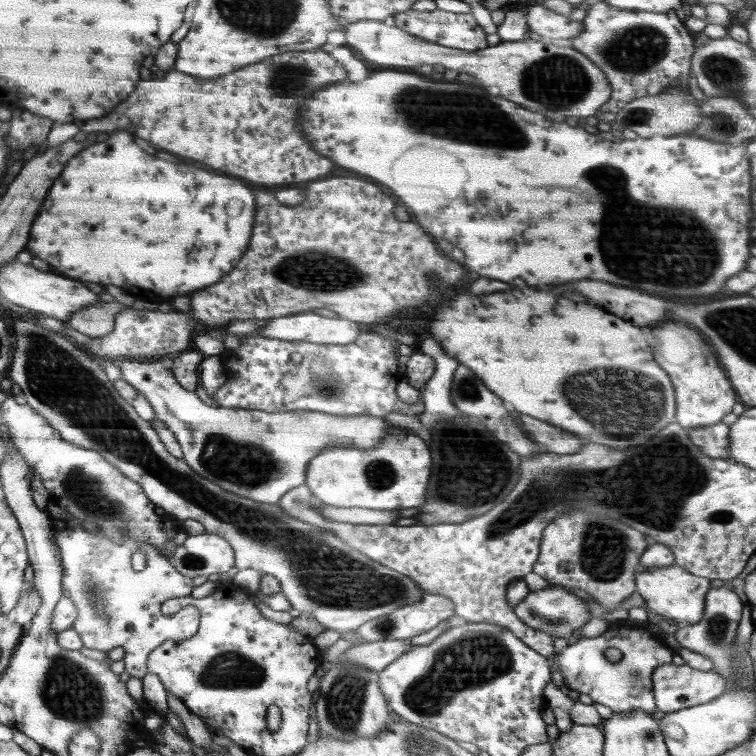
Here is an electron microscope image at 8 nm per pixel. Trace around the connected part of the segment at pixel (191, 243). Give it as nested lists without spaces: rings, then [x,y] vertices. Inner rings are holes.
[[[120,130],[120,132],[112,134],[106,142],[100,142],[100,144],[94,144],[94,146],[82,150],[80,154],[76,154],[76,158],[72,158],[72,162],[68,162],[68,178],[60,178],[60,182],[56,182],[56,186],[52,186],[52,198],[48,198],[48,202],[44,202],[44,206],[40,207],[38,216],[32,222],[24,257],[28,259],[34,256],[41,258],[52,267],[53,271],[72,280],[96,282],[102,285],[114,284],[114,286],[122,286],[128,290],[138,288],[145,294],[145,297],[154,294],[154,296],[167,296],[171,301],[175,297],[186,295],[186,292],[190,295],[198,288],[216,284],[222,276],[230,273],[236,262],[240,261],[240,257],[250,242],[250,235],[252,235],[254,200],[256,198],[252,196],[252,190],[246,184],[242,184],[242,180],[238,182],[236,178],[212,174],[212,172],[206,172],[206,170],[200,170],[194,166],[176,166],[176,164],[170,164],[156,156],[150,156],[136,146],[132,134]]]

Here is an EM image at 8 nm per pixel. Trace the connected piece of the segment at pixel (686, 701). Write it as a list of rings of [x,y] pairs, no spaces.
[[[674,663],[658,666],[652,674],[652,684],[655,694],[655,705],[658,708],[657,715],[673,713],[683,708],[690,708],[699,704],[710,702],[720,697],[728,690],[728,681],[712,669],[707,672],[691,668],[686,663],[676,665]]]

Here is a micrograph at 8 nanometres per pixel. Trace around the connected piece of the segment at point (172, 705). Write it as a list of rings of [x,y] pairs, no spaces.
[[[167,691],[166,698],[169,709],[178,715],[185,727],[187,736],[189,736],[197,747],[206,749],[205,745],[213,743],[209,729],[199,716],[192,714],[175,694]]]

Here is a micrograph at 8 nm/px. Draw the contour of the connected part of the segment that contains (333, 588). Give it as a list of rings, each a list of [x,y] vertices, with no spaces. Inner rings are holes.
[[[34,318],[20,319],[12,324],[12,338],[16,342],[16,350],[12,353],[12,366],[7,376],[20,386],[21,394],[28,401],[27,406],[44,415],[67,442],[95,450],[107,462],[118,467],[127,478],[139,482],[151,502],[162,507],[174,520],[198,520],[204,525],[206,533],[217,534],[226,539],[234,551],[235,567],[239,571],[256,569],[276,577],[294,614],[309,612],[326,629],[343,633],[356,630],[368,620],[382,618],[396,608],[422,600],[424,590],[414,579],[353,550],[332,532],[328,534],[324,530],[316,530],[308,522],[288,516],[277,504],[264,506],[250,498],[232,494],[198,475],[184,458],[176,458],[167,450],[159,434],[151,426],[152,423],[142,420],[131,403],[120,396],[100,368],[100,362],[96,362],[90,353],[86,354],[84,350],[76,348],[70,340],[60,336],[60,333],[52,331]]]

